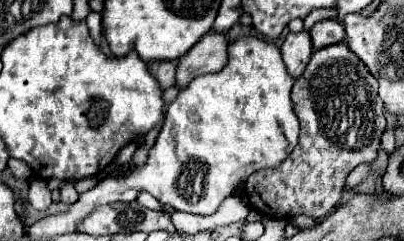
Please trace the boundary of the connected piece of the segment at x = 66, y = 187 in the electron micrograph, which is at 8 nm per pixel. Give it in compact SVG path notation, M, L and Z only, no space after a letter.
M55 181L53 189L59 189L61 191L61 201L67 203L67 205L73 205L77 199L79 199L79 193L75 191L75 185L69 181Z

